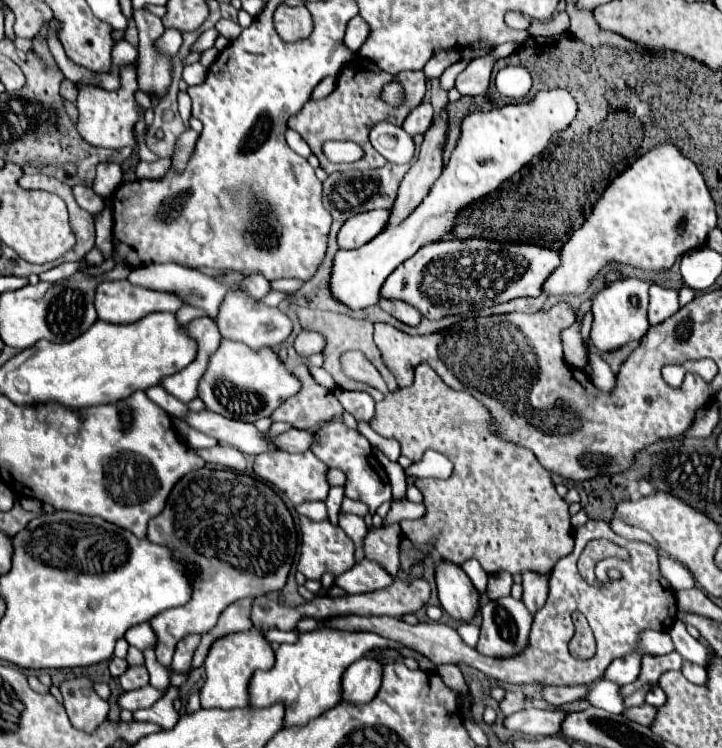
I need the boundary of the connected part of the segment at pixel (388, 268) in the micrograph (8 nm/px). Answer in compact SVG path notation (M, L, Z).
M563 88L541 90L529 102L505 104L505 106L493 108L489 112L473 112L473 114L467 114L463 118L463 122L461 122L461 136L457 140L457 146L453 148L453 152L449 156L449 162L445 164L441 176L433 182L433 186L431 186L429 194L425 196L425 200L401 224L397 224L393 228L387 228L385 232L381 232L377 238L373 238L365 246L355 248L355 250L339 250L335 254L333 274L331 274L331 292L333 292L333 296L337 300L341 300L343 304L347 304L349 308L355 308L355 310L361 310L361 308L367 308L367 306L377 304L379 302L381 284L387 280L387 276L399 264L403 264L419 248L429 246L429 244L435 244L441 238L445 238L455 228L459 214L467 206L471 206L473 202L489 196L491 192L499 190L499 186L503 182L511 180L511 176L515 176L523 166L527 166L533 156L539 156L549 144L553 144L557 140L557 136L561 132L565 132L569 128L569 124L573 122L575 114L577 114L577 102Z

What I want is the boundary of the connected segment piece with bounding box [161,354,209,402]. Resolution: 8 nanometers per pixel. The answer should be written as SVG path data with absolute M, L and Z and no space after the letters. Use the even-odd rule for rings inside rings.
M197 354L197 358L187 368L183 368L181 372L177 372L173 376L167 376L161 382L161 386L169 394L179 398L181 402L189 402L189 400L197 398L197 384L207 368L207 362L209 362L209 354Z

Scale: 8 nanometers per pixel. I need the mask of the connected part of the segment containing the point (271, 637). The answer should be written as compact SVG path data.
M267 630L265 632L265 638L269 642L277 642L277 644L283 644L283 642L295 642L297 640L297 632L279 632L279 630Z

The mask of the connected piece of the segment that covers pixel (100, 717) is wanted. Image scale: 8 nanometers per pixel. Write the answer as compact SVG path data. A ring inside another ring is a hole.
M89 676L65 680L59 686L63 696L63 706L71 724L83 732L93 732L105 718L109 704L97 696L93 690L93 680Z

